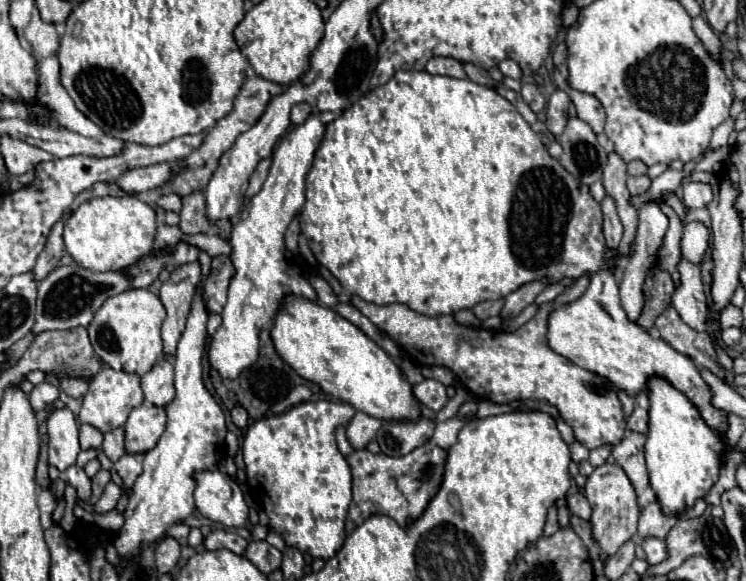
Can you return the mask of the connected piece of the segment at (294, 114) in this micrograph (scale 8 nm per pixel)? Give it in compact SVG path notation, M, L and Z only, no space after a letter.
M299 103L299 105L295 105L295 107L291 109L291 121L293 121L295 125L299 125L299 123L303 123L311 113L313 113L313 107L311 107L309 103Z

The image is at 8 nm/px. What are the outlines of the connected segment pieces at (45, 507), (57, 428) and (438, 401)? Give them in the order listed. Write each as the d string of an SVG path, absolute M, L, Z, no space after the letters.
M43 489L39 491L39 511L41 511L41 527L43 529L49 529L53 525L53 519L51 519L51 513L55 511L55 505L57 505L57 497L55 497L55 491L53 489Z
M53 409L49 419L49 463L55 465L59 471L65 471L77 461L79 455L79 439L77 439L77 419L73 413L63 409Z
M423 379L421 383L417 383L413 387L413 395L419 399L419 403L427 409L439 411L445 407L447 403L447 393L445 393L445 385L435 381L435 379Z

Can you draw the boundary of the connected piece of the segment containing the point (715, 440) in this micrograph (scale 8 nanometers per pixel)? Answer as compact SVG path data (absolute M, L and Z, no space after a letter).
M665 379L649 381L649 403L649 433L645 443L649 483L657 495L657 503L661 503L661 511L677 515L677 511L691 509L693 503L705 497L715 485L725 443L721 443L721 435L703 421L693 403Z

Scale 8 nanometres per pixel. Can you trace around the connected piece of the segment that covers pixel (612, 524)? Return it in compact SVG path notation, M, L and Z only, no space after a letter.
M603 463L603 465L595 467L595 471L587 477L585 495L587 495L587 499L593 507L593 515L591 515L593 537L599 541L601 549L607 555L615 555L617 549L625 541L633 539L635 533L637 533L639 507L637 507L635 489L633 489L629 477L625 475L625 471L621 467L617 467L615 463Z

